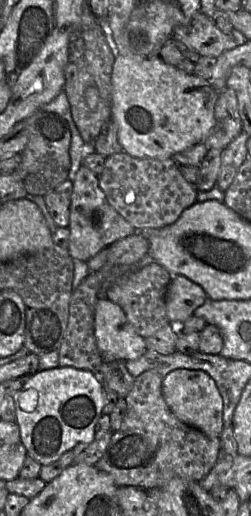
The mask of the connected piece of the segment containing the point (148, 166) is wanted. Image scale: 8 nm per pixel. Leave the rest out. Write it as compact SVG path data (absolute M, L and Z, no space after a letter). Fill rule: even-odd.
M126 152L106 158L102 173L98 176L99 186L109 204L136 231L147 232L174 223L188 207L197 202L198 189L189 183L174 159L136 158Z

